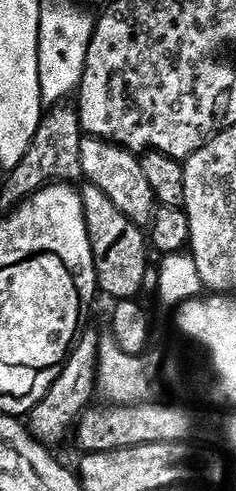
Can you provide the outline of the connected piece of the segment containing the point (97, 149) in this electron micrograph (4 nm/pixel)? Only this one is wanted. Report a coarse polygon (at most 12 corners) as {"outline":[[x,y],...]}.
{"outline":[[85,136],[83,180],[134,224],[158,202],[137,154]]}

